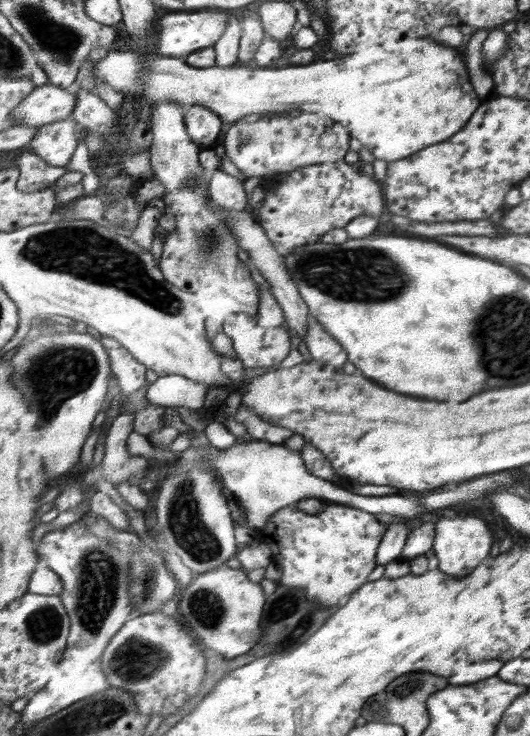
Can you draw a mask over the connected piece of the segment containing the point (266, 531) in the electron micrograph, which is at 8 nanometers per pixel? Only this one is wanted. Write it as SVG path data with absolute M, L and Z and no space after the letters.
M332 503L318 514L308 516L298 508L292 510L289 505L276 510L268 518L268 522L260 530L256 530L254 537L270 547L272 561L282 570L282 580L278 584L306 588L308 600L318 602L322 606L338 606L338 604L342 606L356 588L368 582L368 575L377 566L376 553L386 530L388 525L378 520L376 515L350 505Z

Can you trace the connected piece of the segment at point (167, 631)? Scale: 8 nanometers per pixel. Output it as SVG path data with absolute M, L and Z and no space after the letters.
M160 612L128 619L108 641L100 657L100 668L110 687L134 693L138 713L168 716L187 704L200 690L204 678L204 656L200 646L188 636L182 622Z

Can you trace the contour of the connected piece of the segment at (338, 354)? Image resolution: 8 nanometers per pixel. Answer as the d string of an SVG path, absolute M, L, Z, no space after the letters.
M310 318L309 330L304 342L314 362L340 369L346 364L345 348L332 336L328 335L317 321Z

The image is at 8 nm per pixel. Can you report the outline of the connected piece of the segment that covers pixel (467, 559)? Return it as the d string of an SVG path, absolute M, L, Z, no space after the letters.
M466 514L464 518L440 518L436 523L433 552L438 558L438 570L450 574L454 578L464 578L470 574L484 558L490 555L490 547L494 538L484 518L479 514Z

